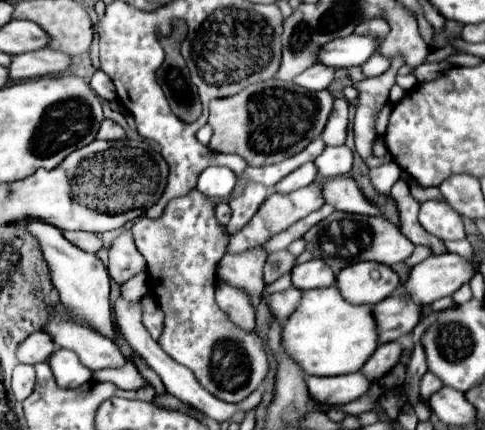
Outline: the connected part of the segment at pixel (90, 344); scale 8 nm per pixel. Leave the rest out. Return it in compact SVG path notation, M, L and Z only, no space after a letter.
M51 322L45 332L53 336L59 348L73 350L89 370L123 368L127 364L127 358L121 354L115 342L87 326L75 322Z

